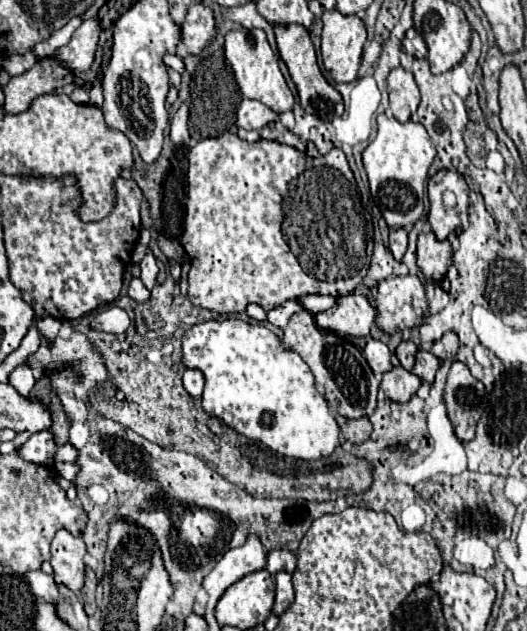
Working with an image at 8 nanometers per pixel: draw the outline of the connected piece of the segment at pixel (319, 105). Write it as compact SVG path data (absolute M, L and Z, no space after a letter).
M274 26L276 30L276 42L278 42L278 50L282 60L286 62L290 76L298 88L300 94L300 104L306 112L322 118L322 120L332 120L336 116L338 104L342 102L342 96L338 94L338 90L322 76L318 60L316 60L316 50L314 44L310 40L310 34L302 28L302 26Z

